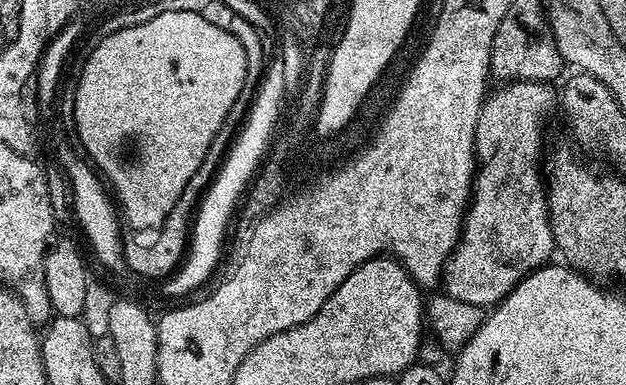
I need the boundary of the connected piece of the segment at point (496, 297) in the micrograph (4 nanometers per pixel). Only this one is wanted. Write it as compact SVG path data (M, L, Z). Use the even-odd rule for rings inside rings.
M511 81L498 87L498 90L491 92L482 103L482 110L476 123L476 135L474 136L474 155L476 158L476 172L474 175L474 184L470 195L470 203L466 206L466 215L462 223L462 237L458 245L451 253L449 261L446 262L446 271L444 274L445 296L451 297L453 301L477 305L479 307L493 307L506 298L507 295L523 281L533 269L540 269L551 260L550 256L555 256L554 236L550 226L550 212L546 206L546 187L544 184L544 169L538 164L543 164L544 153L542 157L542 132L546 129L546 120L550 117L550 112L556 109L556 93L550 90L551 86L545 81Z

